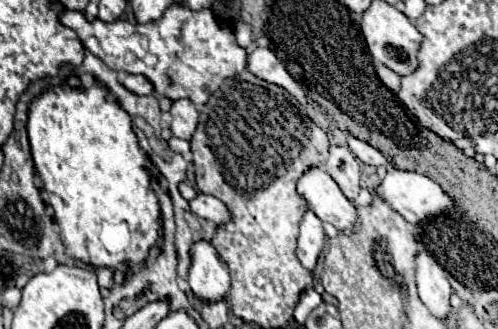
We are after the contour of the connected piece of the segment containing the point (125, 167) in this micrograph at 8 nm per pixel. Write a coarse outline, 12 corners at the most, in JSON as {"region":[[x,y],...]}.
{"region":[[107,89],[29,107],[65,253],[127,273],[159,241],[158,168]]}

